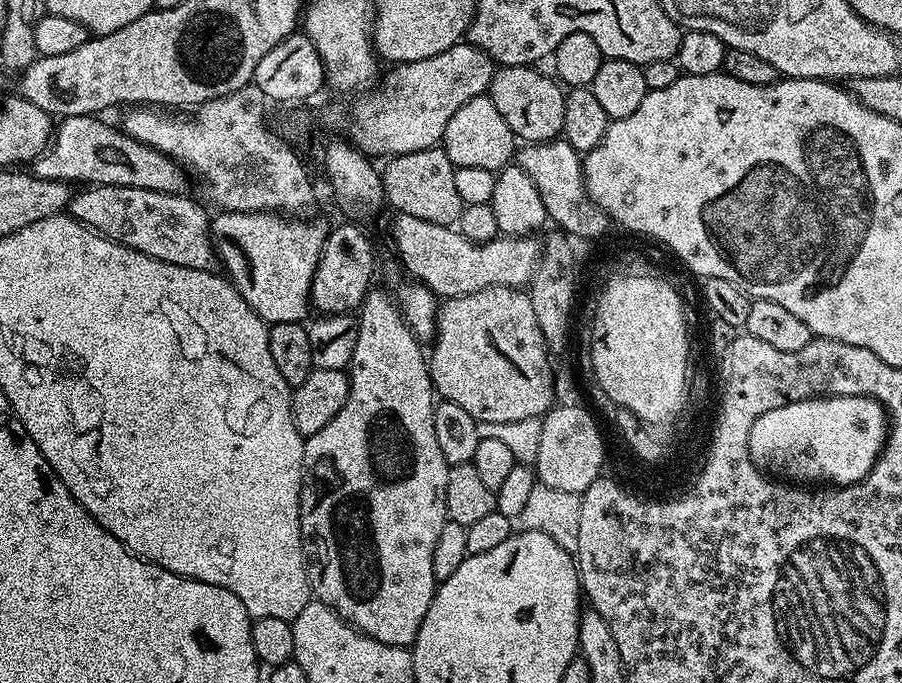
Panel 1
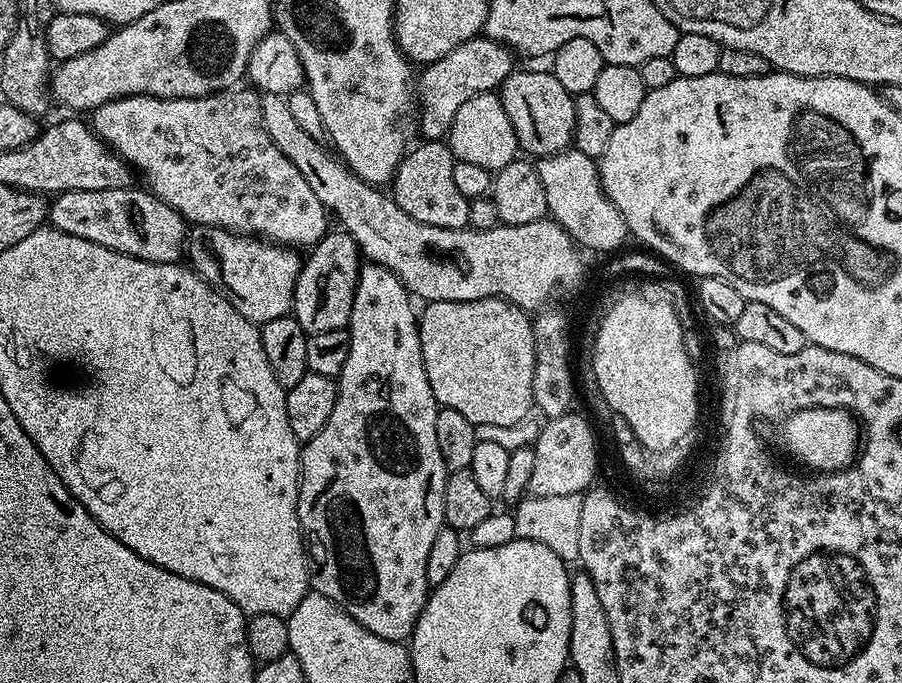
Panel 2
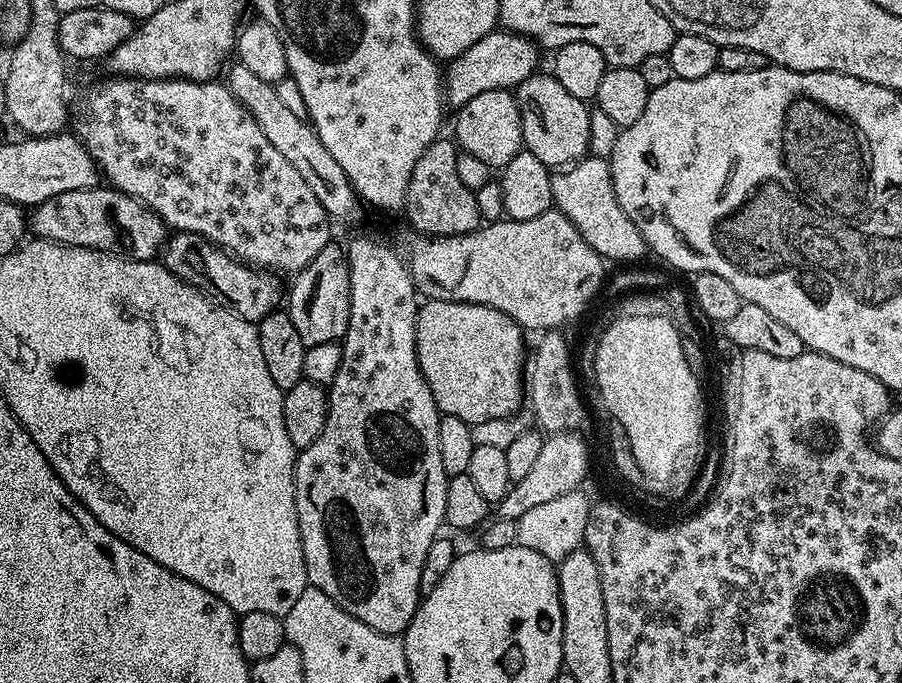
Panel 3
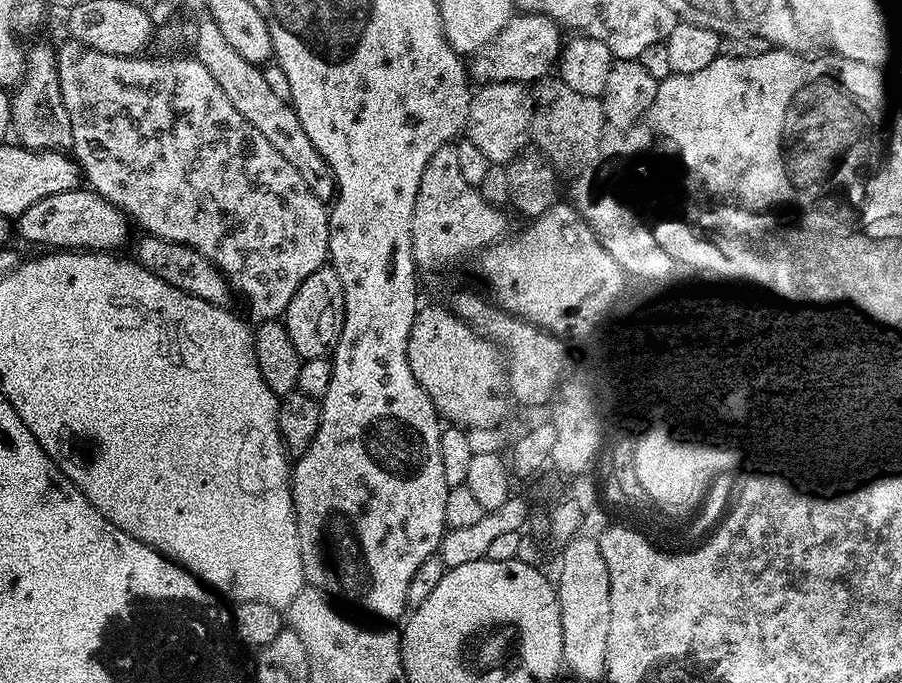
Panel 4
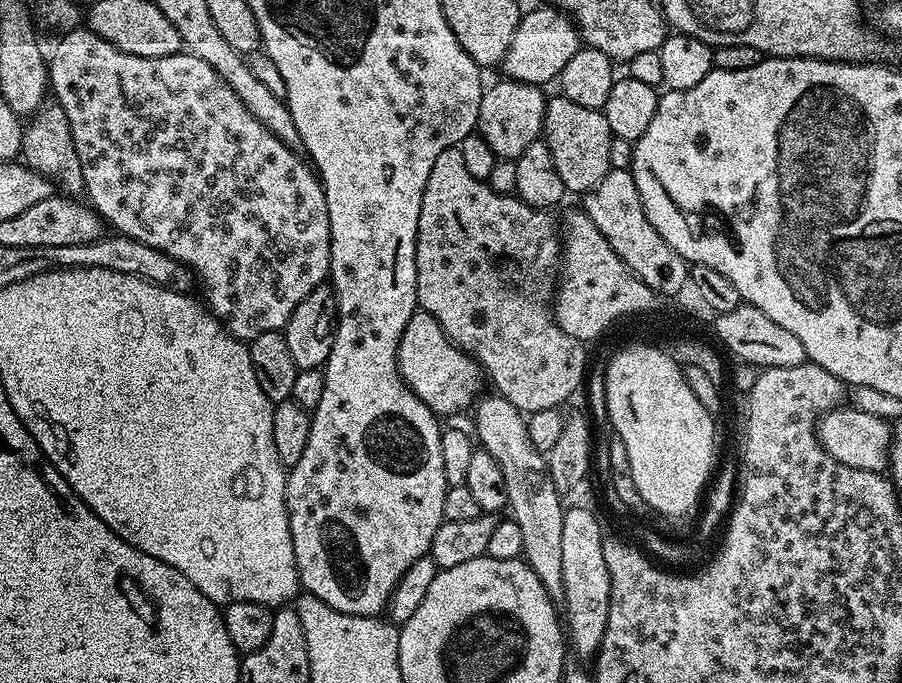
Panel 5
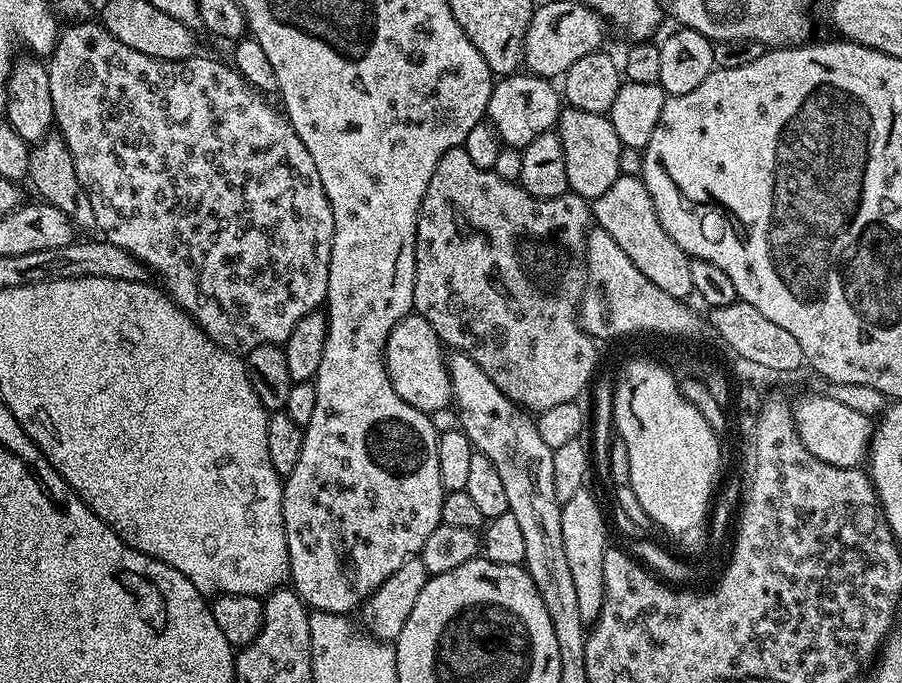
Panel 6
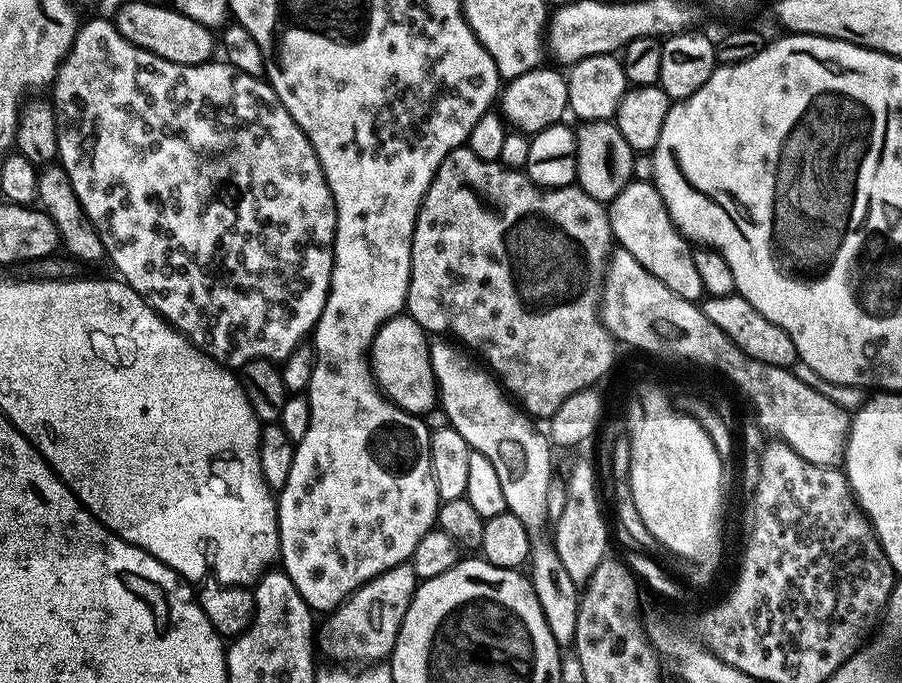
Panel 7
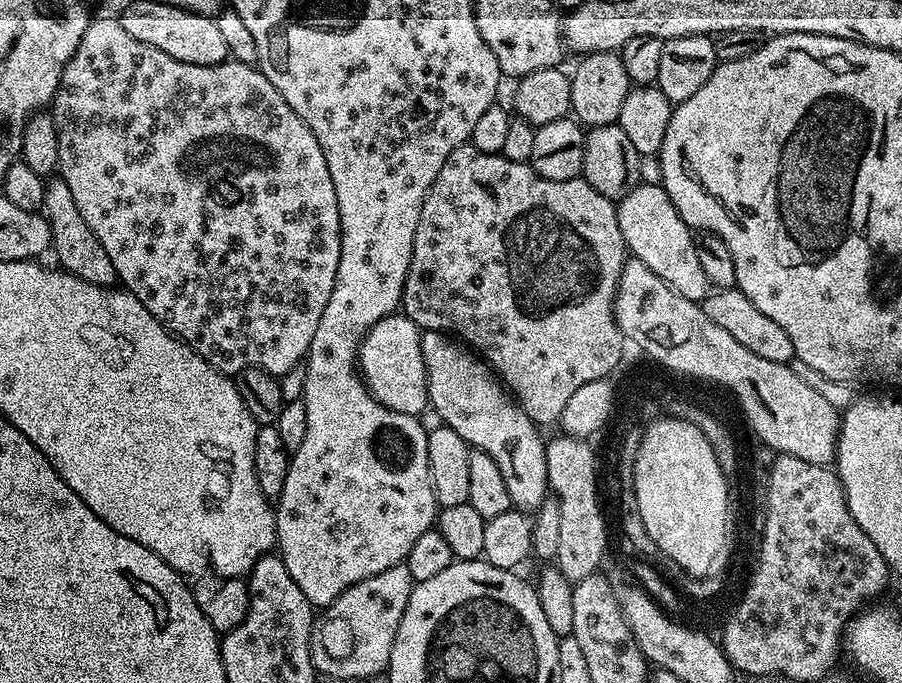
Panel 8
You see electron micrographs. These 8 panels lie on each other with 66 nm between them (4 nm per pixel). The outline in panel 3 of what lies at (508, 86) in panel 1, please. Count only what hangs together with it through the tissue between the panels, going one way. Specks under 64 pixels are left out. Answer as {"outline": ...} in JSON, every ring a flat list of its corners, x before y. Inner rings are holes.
{"outline":[[537,74,526,78,526,82,514,89,514,95,522,118,524,148,549,170,560,170,589,155,590,108,585,101,567,92,566,86,562,86,555,75,547,75]]}

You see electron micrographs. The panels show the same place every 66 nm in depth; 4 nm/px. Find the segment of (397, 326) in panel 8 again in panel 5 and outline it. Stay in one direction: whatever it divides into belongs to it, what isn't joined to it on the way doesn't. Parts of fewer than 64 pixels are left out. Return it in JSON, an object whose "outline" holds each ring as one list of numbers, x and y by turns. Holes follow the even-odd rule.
{"outline":[[418,310,408,317,406,330,400,332,398,354,394,363,400,371,411,395,418,397,437,417,452,416,473,407,474,399,481,393,482,369,468,353,463,352,438,326,432,315]]}

